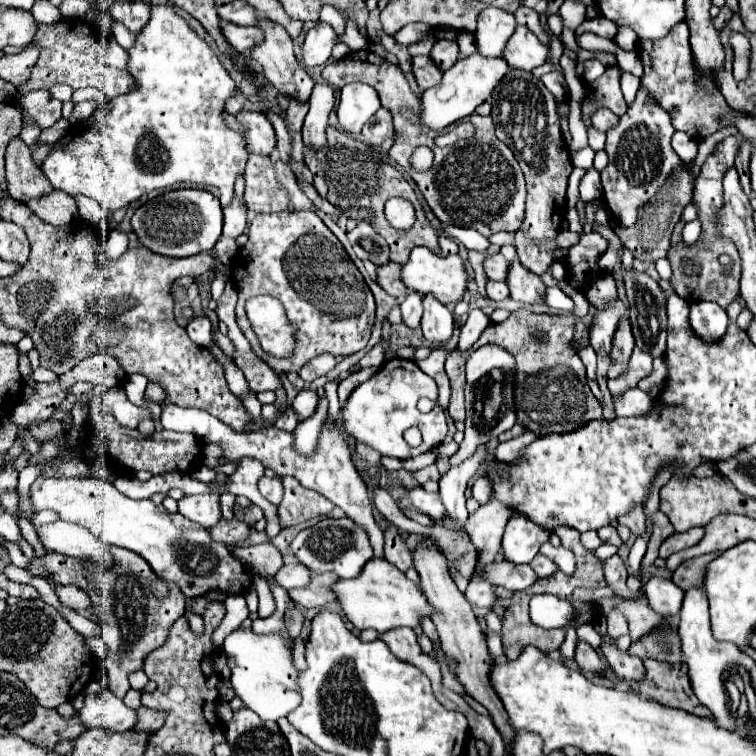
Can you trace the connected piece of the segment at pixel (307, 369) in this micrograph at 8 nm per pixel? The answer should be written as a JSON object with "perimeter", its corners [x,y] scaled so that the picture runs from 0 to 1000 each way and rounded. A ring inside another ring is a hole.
{"perimeter":[[[425,468],[422,474],[414,474],[406,484],[401,484],[401,489],[396,489],[396,497],[403,503],[403,505],[414,505],[417,500],[433,495],[435,489],[440,489],[440,484],[446,481],[443,474],[438,474],[435,468]]]}

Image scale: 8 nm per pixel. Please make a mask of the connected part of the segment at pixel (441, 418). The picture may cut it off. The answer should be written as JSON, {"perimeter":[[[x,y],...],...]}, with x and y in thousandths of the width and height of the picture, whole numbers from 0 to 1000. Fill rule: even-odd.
{"perimeter":[[[520,474],[520,476],[509,479],[493,500],[488,500],[485,505],[480,505],[478,511],[472,511],[464,519],[464,524],[459,526],[459,532],[451,542],[451,558],[454,558],[454,569],[459,571],[459,577],[491,590],[493,595],[504,598],[507,603],[520,603],[528,608],[554,603],[554,601],[570,595],[573,590],[583,587],[586,579],[591,577],[589,542],[578,534],[575,503],[570,497],[565,497],[562,492],[557,492],[549,479],[533,476],[533,474]],[[554,526],[567,526],[570,532],[575,532],[570,545],[565,545],[565,548],[554,545],[554,540],[552,540]],[[544,563],[554,563],[554,569],[560,574],[560,585],[552,593],[544,593],[533,582],[533,571]]]}

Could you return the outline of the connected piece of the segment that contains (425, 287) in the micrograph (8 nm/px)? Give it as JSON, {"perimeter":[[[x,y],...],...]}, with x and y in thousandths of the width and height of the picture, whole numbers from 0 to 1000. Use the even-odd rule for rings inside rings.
{"perimeter":[[[546,328],[541,344],[530,352],[530,370],[541,384],[554,386],[557,392],[573,389],[583,402],[607,399],[618,384],[618,368],[620,368],[620,362],[618,362],[607,336],[589,341],[589,339],[575,339],[565,328]]]}

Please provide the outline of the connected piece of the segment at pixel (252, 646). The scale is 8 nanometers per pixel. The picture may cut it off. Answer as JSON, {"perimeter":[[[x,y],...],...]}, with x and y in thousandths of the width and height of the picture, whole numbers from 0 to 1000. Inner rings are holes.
{"perimeter":[[[313,831],[298,844],[295,862],[306,881],[306,905],[313,921],[345,952],[366,955],[396,934],[396,910],[390,907],[393,886],[388,884],[385,860],[377,854],[372,841],[340,841],[335,833]]]}

